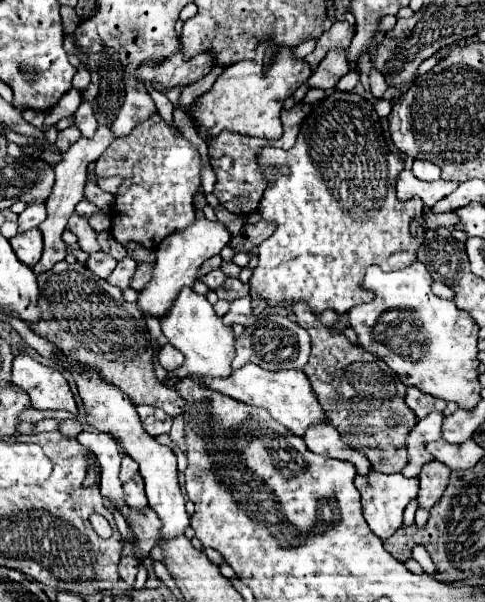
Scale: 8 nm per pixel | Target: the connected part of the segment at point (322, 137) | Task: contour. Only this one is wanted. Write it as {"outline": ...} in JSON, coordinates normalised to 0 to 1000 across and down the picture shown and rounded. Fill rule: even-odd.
{"outline":[[[687,148],[682,158],[674,158],[670,164],[662,164],[654,174],[645,174],[641,188],[629,194],[629,201],[621,204],[621,218],[612,224],[612,238],[588,251],[588,248],[571,248],[571,244],[542,244],[534,254],[530,254],[530,267],[538,274],[538,284],[542,291],[555,297],[555,311],[542,324],[542,334],[534,341],[534,354],[546,367],[555,370],[567,370],[567,387],[546,397],[534,410],[530,410],[530,424],[534,424],[534,440],[522,447],[522,460],[518,460],[518,493],[538,493],[538,497],[551,497],[559,507],[575,507],[579,500],[592,500],[588,510],[600,510],[600,503],[625,497],[641,507],[645,520],[662,520],[670,513],[687,513],[695,520],[703,520],[703,530],[699,537],[687,543],[695,550],[707,550],[715,543],[715,517],[740,503],[757,503],[765,500],[769,487],[765,483],[753,483],[744,477],[744,467],[753,460],[753,447],[761,440],[786,440],[790,447],[798,450],[814,450],[814,447],[827,447],[827,444],[839,444],[847,440],[847,434],[858,432],[856,404],[852,397],[868,397],[868,394],[852,394],[847,390],[847,367],[868,360],[872,357],[872,334],[864,327],[852,327],[843,334],[823,334],[819,324],[814,324],[814,301],[823,294],[823,287],[831,284],[831,264],[802,251],[798,238],[794,238],[794,228],[790,228],[790,214],[786,214],[786,204],[781,204],[781,191],[773,188],[769,181],[769,171],[757,168],[748,158],[736,158],[728,151],[699,151],[699,148]],[[579,277],[592,277],[596,281],[596,291],[584,291],[584,287],[563,287],[567,281],[579,281]]]}

